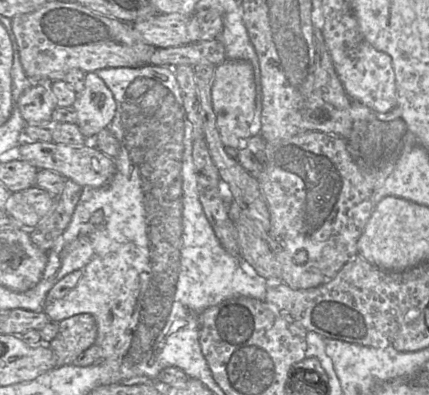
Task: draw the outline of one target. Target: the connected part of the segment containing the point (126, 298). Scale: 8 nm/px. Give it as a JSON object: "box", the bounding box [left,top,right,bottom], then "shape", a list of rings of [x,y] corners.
{"box":[45,255,140,359],"shape":[[[118,255],[93,258],[83,269],[77,285],[64,297],[45,306],[49,319],[60,322],[71,316],[88,313],[97,323],[95,344],[101,349],[102,359],[109,358],[119,347],[128,328],[137,302],[140,277],[136,268]]]}

